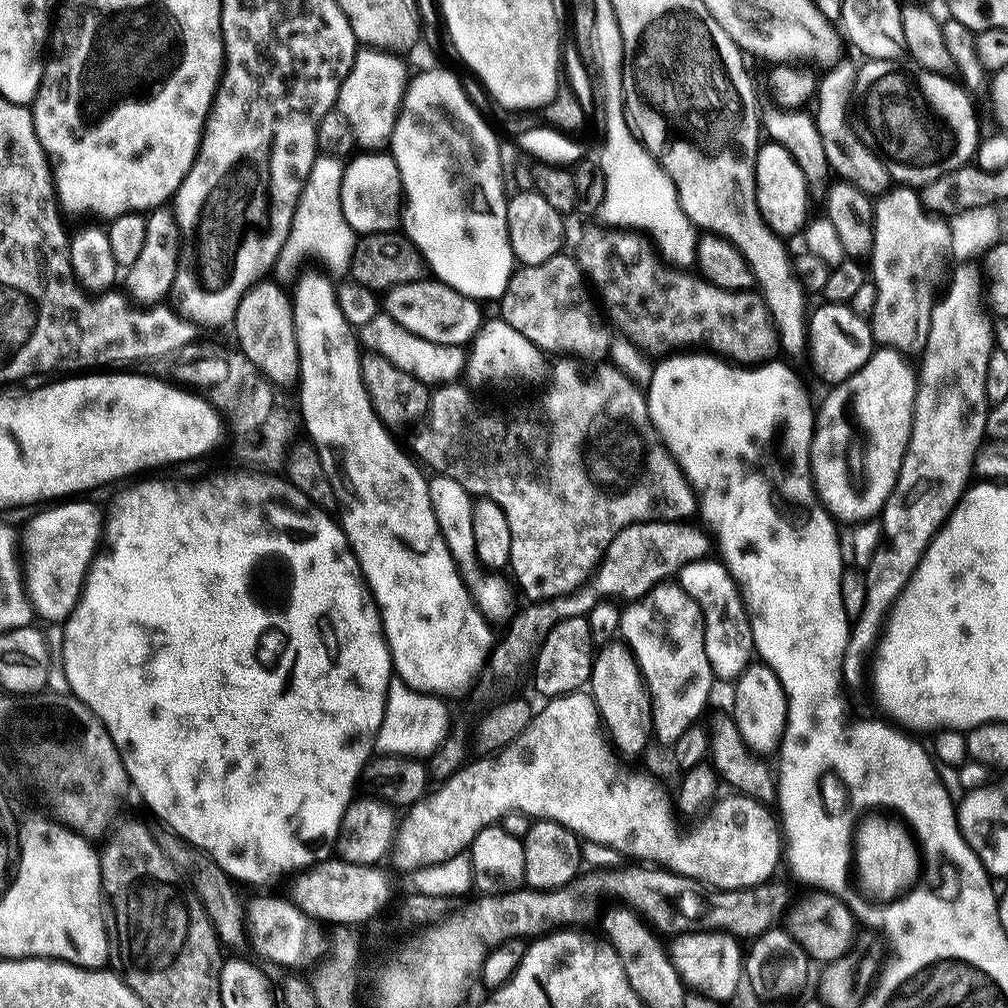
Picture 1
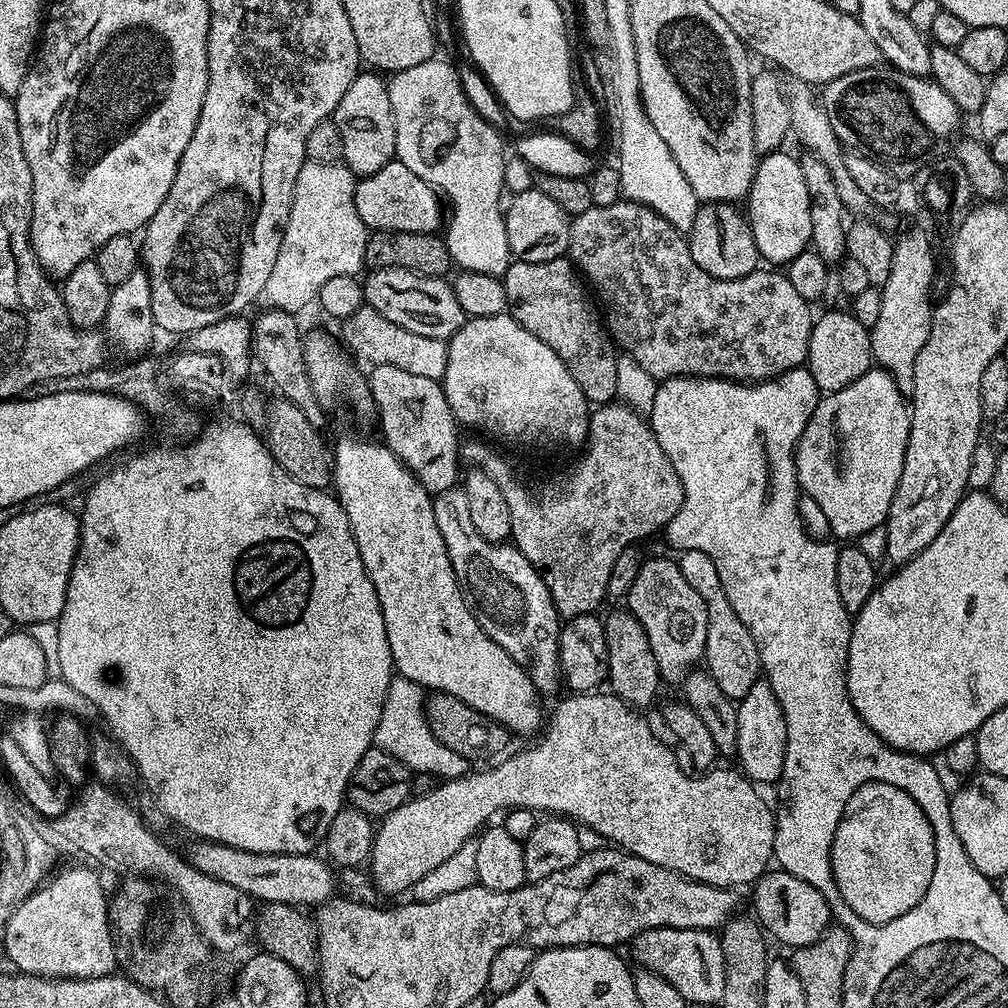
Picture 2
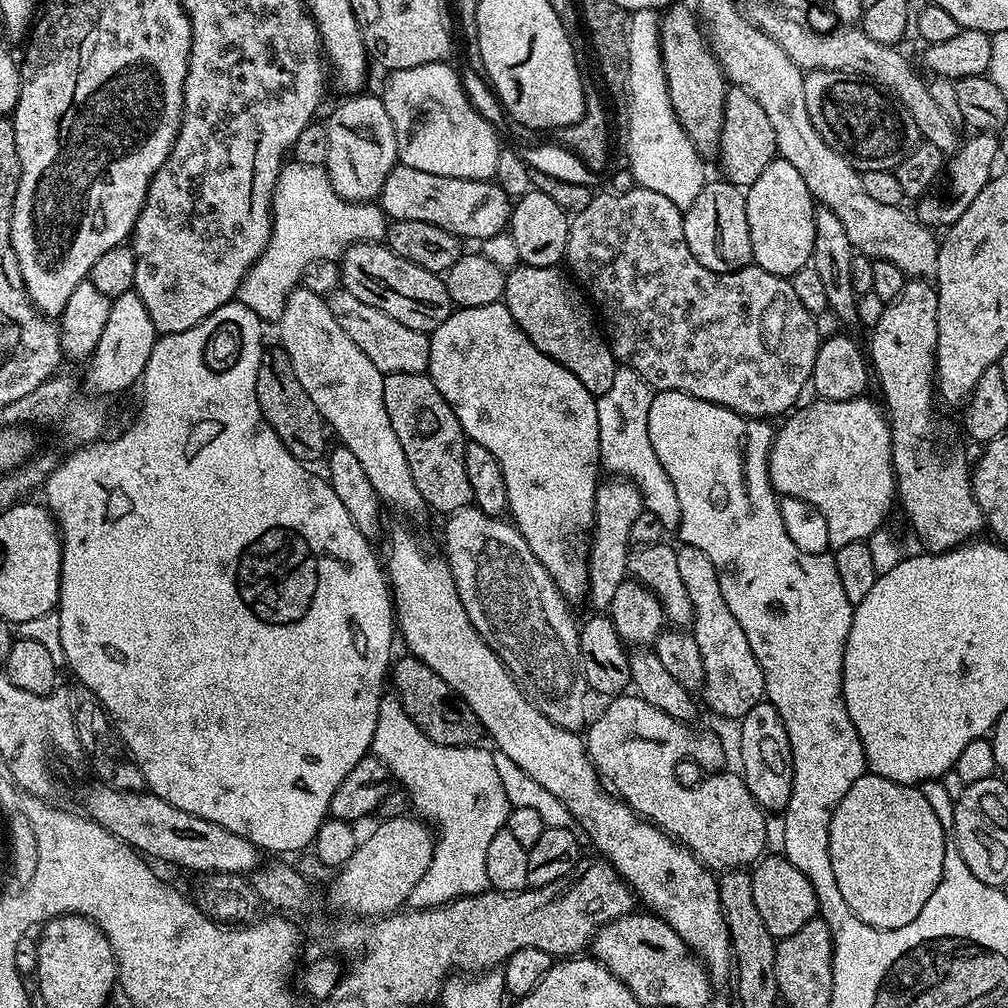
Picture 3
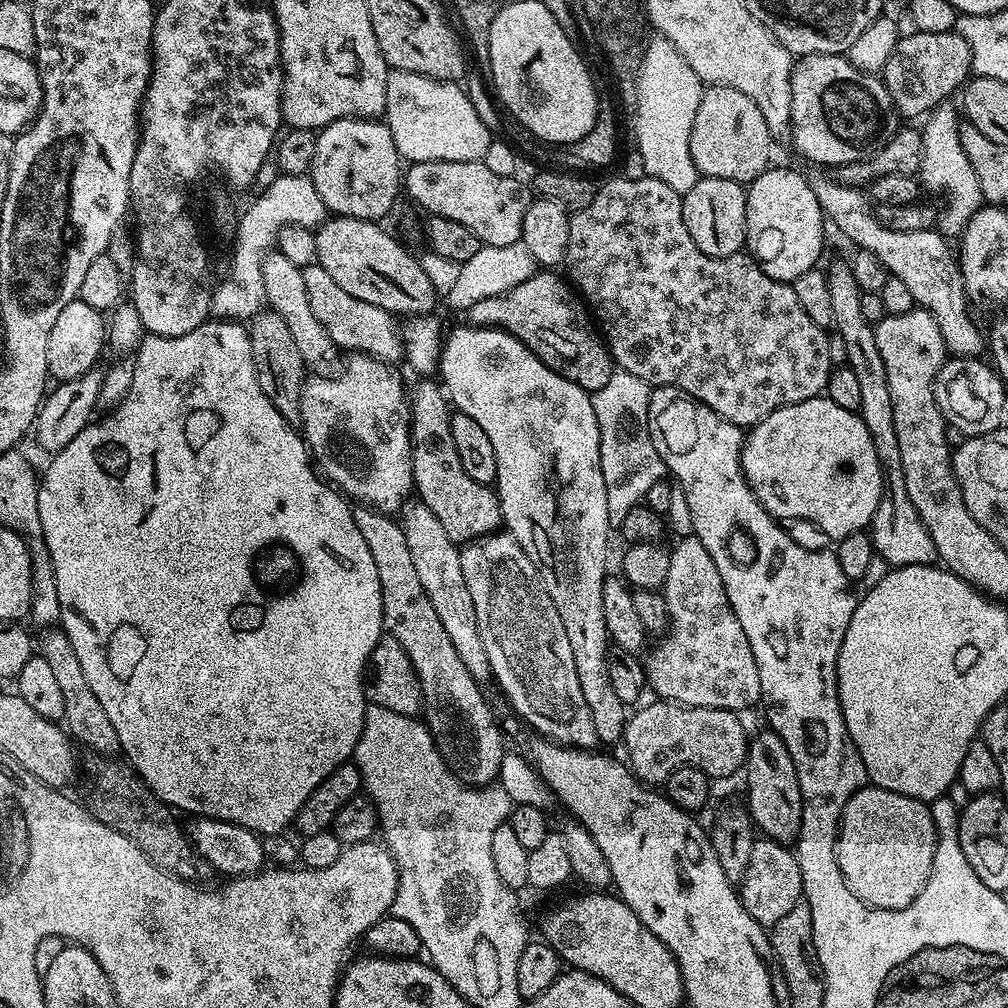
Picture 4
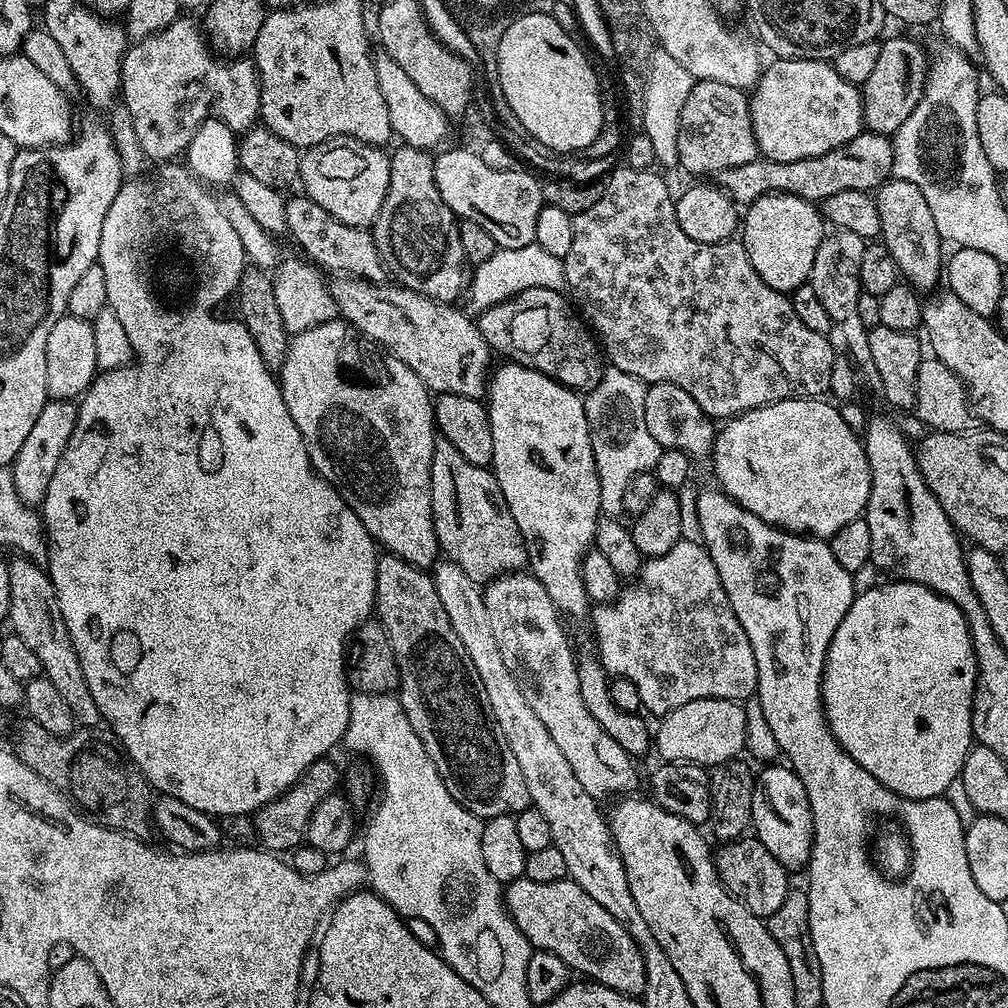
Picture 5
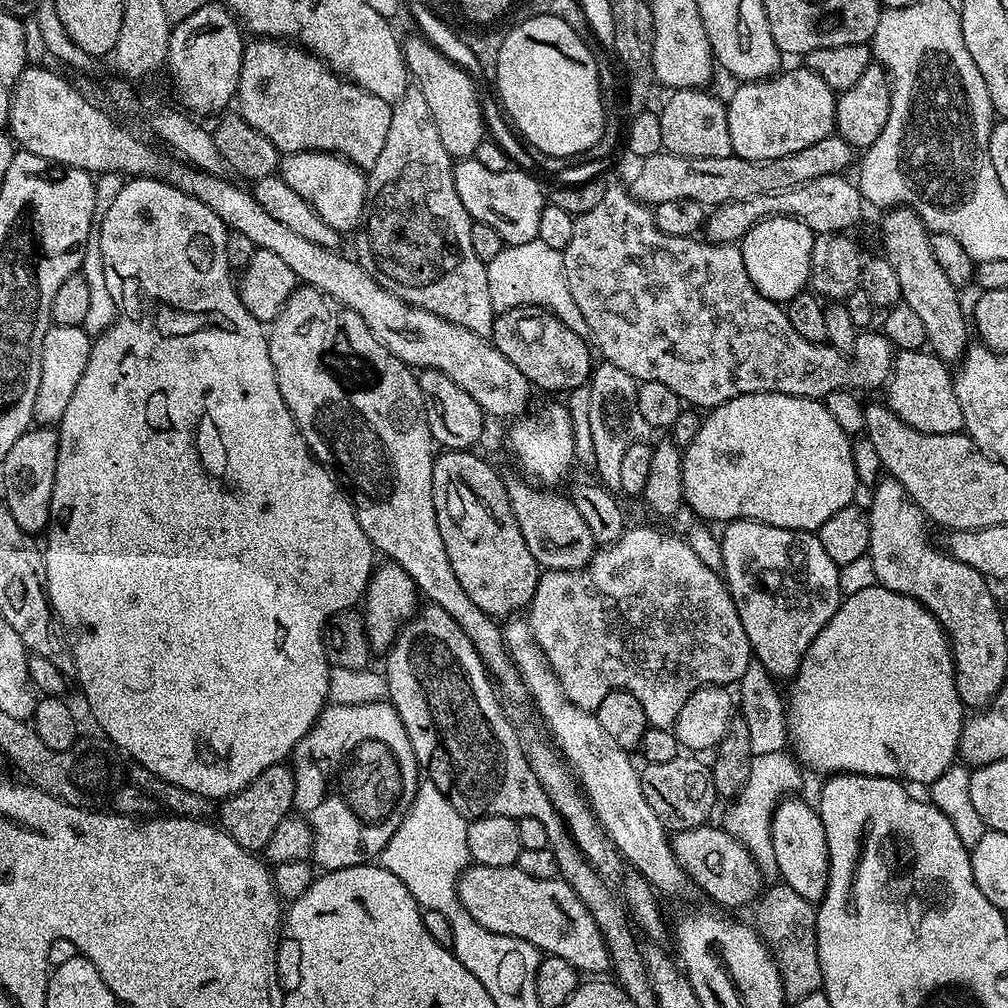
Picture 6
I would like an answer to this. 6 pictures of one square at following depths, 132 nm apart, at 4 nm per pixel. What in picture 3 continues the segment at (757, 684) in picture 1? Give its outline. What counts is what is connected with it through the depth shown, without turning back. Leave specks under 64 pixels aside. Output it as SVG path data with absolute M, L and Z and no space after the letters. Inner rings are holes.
M761 702L754 706L739 721L740 724L740 760L744 763L742 775L750 794L765 813L783 813L790 802L792 793L792 751L786 726L774 710L774 706Z

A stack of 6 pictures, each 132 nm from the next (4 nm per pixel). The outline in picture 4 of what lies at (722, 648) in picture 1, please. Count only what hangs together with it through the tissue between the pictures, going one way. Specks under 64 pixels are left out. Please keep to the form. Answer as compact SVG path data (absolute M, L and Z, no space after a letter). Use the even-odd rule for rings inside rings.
M696 535L686 536L675 541L676 549L670 552L670 570L666 573L666 582L662 595L668 607L668 631L659 637L652 648L648 660L646 656L646 684L657 692L664 702L683 704L686 708L721 708L737 714L744 714L747 708L760 704L760 679L758 662L754 662L754 650L746 642L746 630L726 598L726 586L714 558L706 551L706 546Z

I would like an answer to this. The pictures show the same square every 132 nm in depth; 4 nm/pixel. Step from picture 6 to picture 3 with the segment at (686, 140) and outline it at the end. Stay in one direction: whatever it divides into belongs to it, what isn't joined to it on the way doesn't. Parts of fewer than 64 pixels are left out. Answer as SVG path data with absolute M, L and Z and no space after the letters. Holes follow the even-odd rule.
M729 87L718 153L718 161L720 160L721 166L724 167L723 179L737 186L753 184L758 174L762 174L762 170L766 170L766 166L770 166L770 162L777 159L777 156L774 126L770 126L766 110L762 110L762 106L758 106L755 98L744 88Z

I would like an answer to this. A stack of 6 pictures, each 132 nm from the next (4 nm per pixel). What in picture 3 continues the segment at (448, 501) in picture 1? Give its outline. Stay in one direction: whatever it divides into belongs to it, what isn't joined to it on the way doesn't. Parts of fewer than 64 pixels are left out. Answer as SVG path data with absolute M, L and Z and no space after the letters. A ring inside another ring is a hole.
M469 506L447 513L444 524L444 552L448 568L466 606L466 614L478 634L498 654L506 670L516 679L516 685L554 726L579 733L585 727L590 689L580 665L580 630L572 617L569 601L558 590L550 574L534 558L522 534L507 519L488 516L481 508Z

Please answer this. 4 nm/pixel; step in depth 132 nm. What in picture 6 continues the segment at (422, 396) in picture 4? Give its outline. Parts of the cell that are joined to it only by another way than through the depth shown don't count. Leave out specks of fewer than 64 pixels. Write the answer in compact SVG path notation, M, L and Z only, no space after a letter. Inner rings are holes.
M444 450L433 459L438 534L442 534L454 575L474 606L487 616L508 618L523 613L532 603L542 569L530 554L526 538L522 538L510 506L507 483L500 481L499 474L476 454L472 450Z

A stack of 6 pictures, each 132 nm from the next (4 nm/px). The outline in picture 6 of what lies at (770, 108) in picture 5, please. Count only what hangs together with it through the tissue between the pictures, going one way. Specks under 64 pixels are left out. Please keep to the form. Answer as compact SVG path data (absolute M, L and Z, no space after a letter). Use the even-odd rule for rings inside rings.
M808 67L792 68L789 72L784 70L766 80L749 80L735 86L737 88L733 90L732 97L727 97L726 100L732 155L747 160L773 160L782 158L782 154L806 150L806 146L814 146L814 142L822 142L822 138L833 135L836 127L837 93Z

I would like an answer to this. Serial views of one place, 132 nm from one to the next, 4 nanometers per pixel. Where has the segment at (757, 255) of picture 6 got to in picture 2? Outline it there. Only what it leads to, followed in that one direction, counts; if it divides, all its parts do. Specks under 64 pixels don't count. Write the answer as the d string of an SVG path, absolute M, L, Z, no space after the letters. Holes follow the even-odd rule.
M777 150L759 157L756 165L756 173L752 179L752 185L746 197L748 212L746 219L752 233L754 242L760 251L761 261L772 266L787 266L798 254L809 251L812 239L810 238L810 194L806 194L806 178L802 178L799 159L785 150Z

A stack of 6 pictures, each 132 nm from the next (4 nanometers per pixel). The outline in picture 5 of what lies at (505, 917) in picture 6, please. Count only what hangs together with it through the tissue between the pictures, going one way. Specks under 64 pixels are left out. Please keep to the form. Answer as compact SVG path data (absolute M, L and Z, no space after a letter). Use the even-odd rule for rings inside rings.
M570 878L558 882L530 882L526 879L512 881L503 889L502 899L512 920L522 934L532 943L533 949L558 954L573 973L589 981L610 986L627 996L643 997L646 986L646 966L642 954L624 929L624 925L606 914L582 886Z

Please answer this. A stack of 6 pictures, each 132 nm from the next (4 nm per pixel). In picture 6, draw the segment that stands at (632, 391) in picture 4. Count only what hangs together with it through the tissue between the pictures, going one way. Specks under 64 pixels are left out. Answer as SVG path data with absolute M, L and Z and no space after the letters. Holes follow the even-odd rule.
M600 362L592 369L592 375L583 388L573 388L566 396L566 407L570 414L574 446L578 450L592 448L596 468L600 471L599 483L609 490L619 489L622 457L630 446L645 439L648 423L638 411L638 381L618 366Z

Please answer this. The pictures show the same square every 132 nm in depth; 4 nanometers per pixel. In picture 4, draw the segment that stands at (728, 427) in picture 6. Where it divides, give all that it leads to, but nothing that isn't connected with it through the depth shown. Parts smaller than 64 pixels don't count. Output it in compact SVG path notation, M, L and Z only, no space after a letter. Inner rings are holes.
M824 394L806 402L782 406L762 418L762 422L751 425L744 438L740 465L752 493L771 516L780 522L805 520L818 531L825 532L832 542L865 531L871 525L884 493L884 469L880 467L866 422L862 422L857 413L842 410L838 402L829 400Z

